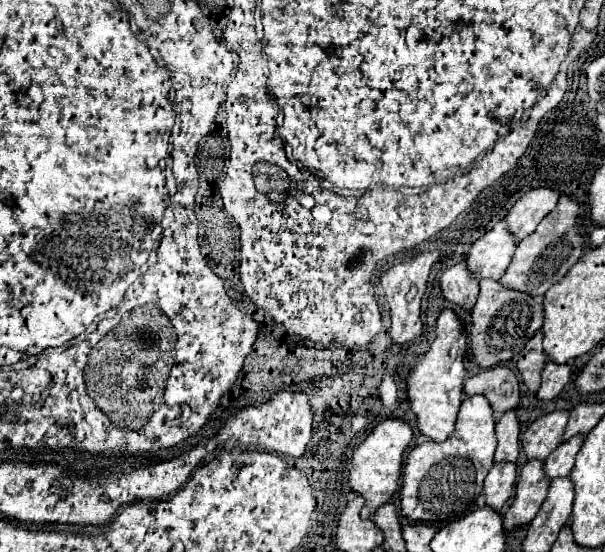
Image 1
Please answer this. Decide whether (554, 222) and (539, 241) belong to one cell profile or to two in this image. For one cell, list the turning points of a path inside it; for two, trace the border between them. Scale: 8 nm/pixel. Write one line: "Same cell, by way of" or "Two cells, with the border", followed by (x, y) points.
Same cell, by way of (550, 234)

